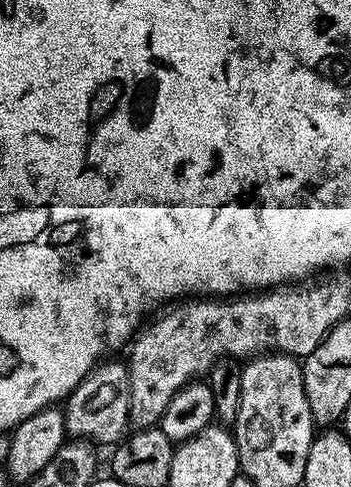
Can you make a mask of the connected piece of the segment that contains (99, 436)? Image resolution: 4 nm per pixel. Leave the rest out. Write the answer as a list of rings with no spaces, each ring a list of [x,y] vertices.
[[[100,362],[71,390],[65,400],[63,416],[68,436],[75,441],[115,445],[128,434],[131,422],[131,377],[126,366]]]

